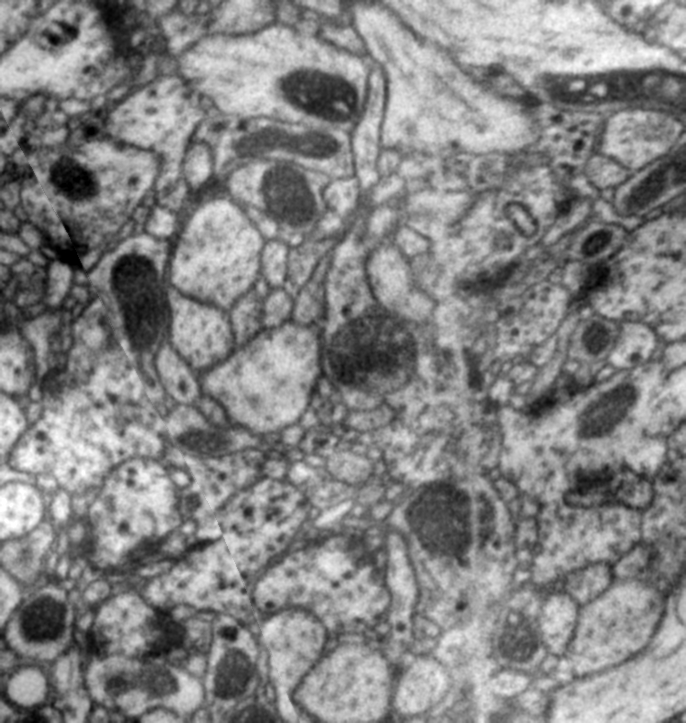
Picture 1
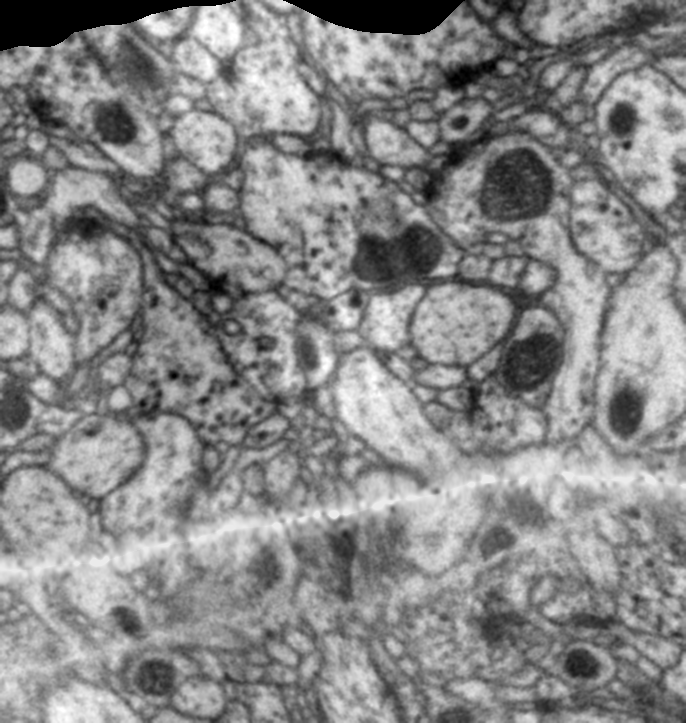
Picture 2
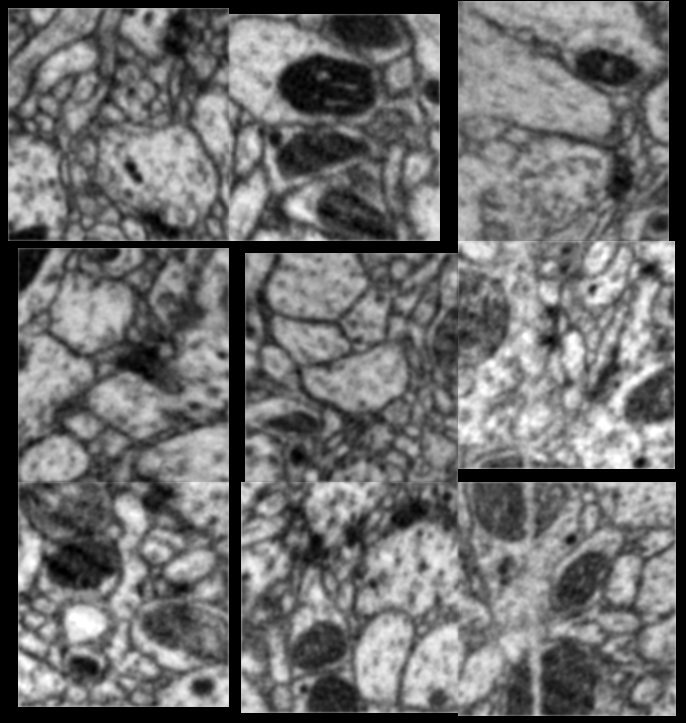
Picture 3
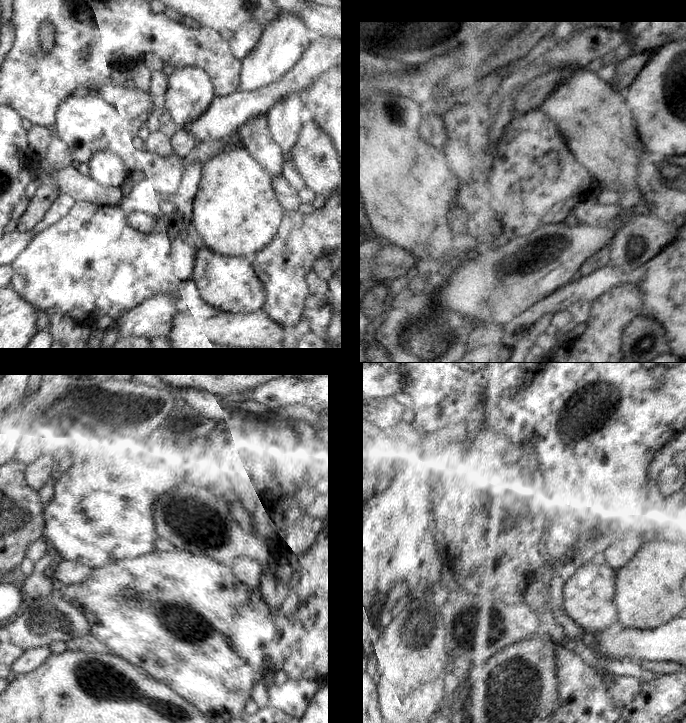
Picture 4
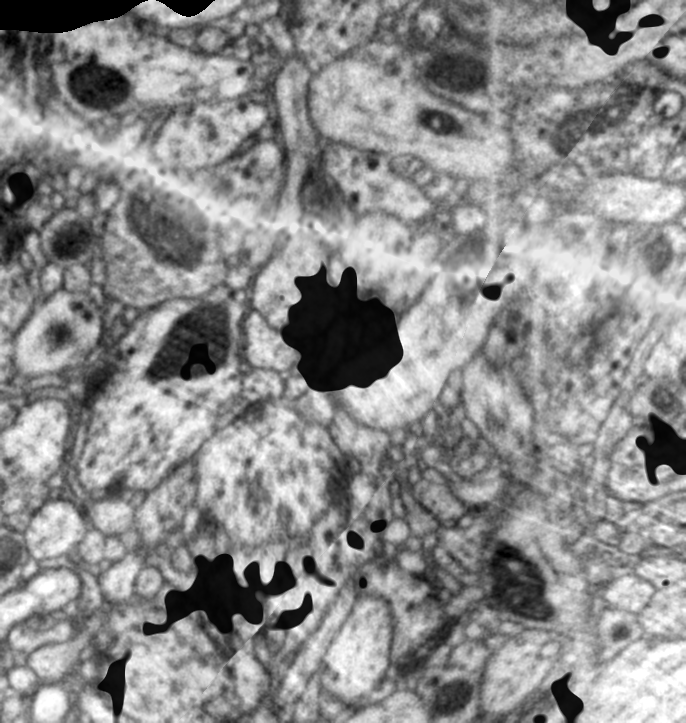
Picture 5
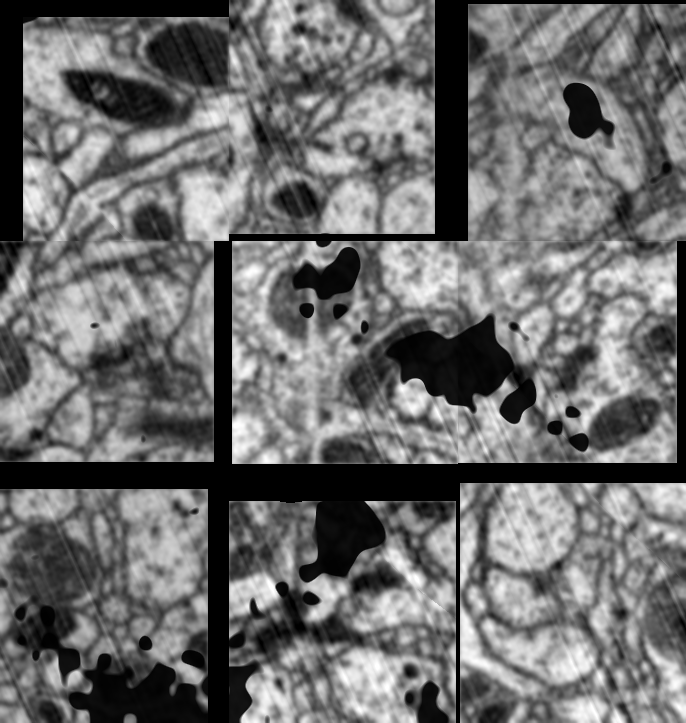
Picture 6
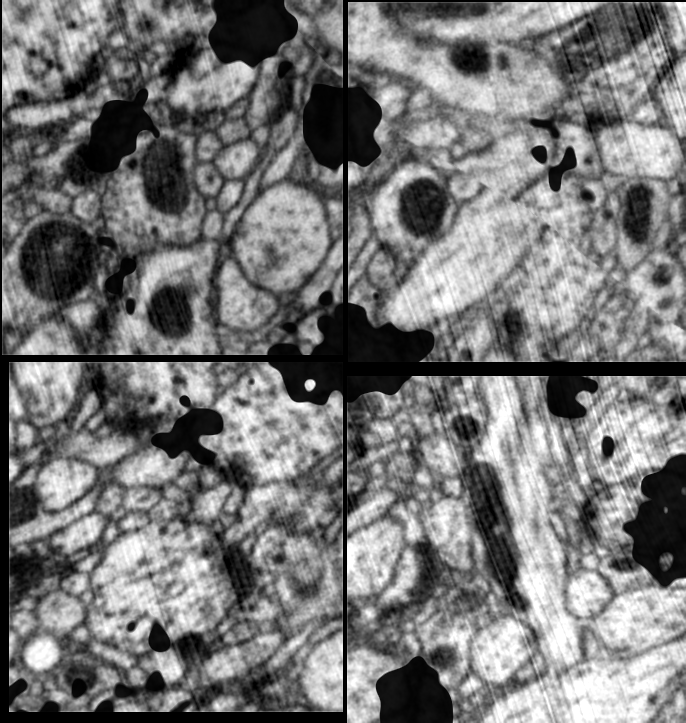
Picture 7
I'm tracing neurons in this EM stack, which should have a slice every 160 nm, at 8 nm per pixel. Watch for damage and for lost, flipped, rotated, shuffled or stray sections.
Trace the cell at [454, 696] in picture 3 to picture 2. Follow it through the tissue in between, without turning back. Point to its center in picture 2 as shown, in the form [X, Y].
[41, 522]

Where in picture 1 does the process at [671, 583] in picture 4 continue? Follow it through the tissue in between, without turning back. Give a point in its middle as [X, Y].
[621, 626]

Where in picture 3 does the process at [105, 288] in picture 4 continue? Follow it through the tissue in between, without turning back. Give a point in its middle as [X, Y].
[89, 313]

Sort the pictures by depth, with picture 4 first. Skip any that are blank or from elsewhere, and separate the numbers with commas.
4, 6, 3, 1, 2, 5, 7

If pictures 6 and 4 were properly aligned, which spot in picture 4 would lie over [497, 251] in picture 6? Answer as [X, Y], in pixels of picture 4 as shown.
[491, 262]

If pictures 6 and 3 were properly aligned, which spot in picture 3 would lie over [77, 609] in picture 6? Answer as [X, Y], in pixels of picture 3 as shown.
[95, 550]

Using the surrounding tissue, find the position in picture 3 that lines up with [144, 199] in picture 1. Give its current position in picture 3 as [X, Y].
[217, 208]

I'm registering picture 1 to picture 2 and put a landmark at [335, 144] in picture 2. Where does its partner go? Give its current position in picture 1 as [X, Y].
[26, 378]

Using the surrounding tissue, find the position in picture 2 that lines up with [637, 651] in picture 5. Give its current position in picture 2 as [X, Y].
[120, 699]

